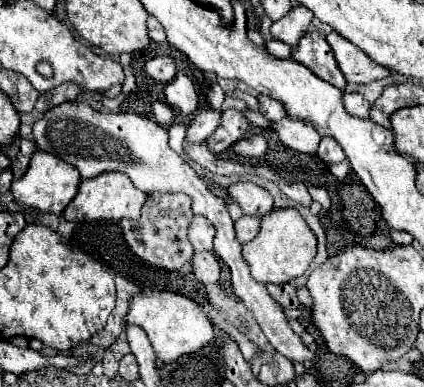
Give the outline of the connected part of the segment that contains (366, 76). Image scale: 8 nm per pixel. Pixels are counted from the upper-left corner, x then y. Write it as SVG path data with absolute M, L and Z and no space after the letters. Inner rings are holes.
M335 32L327 36L327 42L347 82L369 84L373 80L381 80L391 74L387 68L375 64L371 58L367 58L367 54L363 54L363 50L359 50L357 46L351 46L351 42L347 42L345 38L339 38Z

